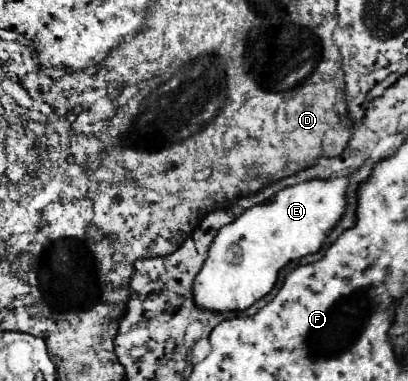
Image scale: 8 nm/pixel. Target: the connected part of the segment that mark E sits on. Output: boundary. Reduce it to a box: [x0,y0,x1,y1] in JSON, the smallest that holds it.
[193,177,347,311]

